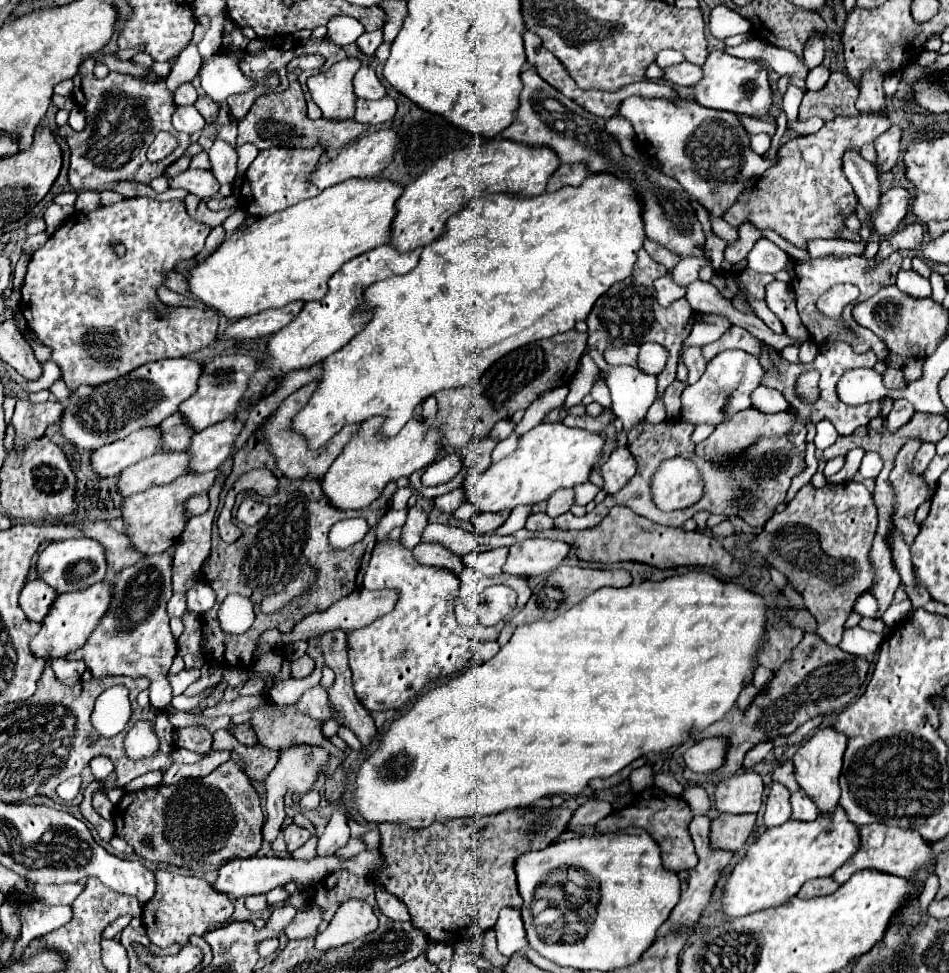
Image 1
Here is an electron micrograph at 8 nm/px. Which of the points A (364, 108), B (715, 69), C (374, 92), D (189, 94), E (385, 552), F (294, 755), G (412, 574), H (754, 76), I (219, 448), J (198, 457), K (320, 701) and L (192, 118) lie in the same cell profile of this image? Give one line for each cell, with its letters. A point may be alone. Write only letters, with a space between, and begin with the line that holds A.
A
B H
C
D
E G
F
I J
K
L

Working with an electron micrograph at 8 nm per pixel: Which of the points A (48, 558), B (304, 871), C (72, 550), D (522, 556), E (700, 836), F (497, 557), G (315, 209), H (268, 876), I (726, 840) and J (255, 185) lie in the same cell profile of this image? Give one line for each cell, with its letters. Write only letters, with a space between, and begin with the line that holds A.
A C
B H
D
E
F
G
I
J

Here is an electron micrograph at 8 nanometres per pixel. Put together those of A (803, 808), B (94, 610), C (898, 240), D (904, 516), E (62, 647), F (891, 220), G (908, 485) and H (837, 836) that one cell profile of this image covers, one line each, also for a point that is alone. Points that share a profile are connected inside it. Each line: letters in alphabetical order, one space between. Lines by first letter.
A
B E
C
D G
F
H

